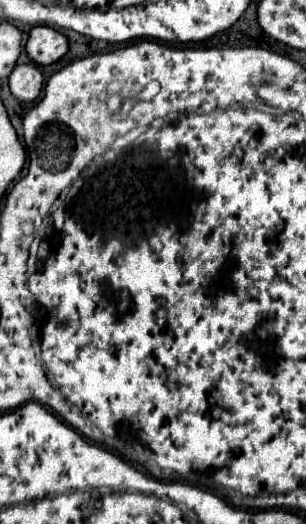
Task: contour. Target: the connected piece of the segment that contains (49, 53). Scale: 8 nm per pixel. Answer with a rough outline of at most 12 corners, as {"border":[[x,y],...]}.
{"border":[[37,25],[25,45],[41,65],[69,51],[69,39],[47,25]]}

